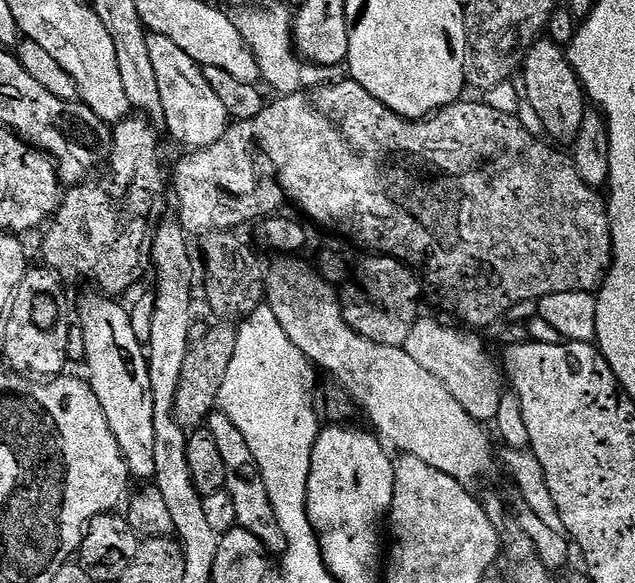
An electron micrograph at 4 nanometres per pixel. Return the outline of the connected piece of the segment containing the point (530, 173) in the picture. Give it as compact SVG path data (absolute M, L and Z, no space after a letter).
M345 78L334 84L324 84L320 88L311 88L305 92L289 92L276 98L258 114L249 120L237 120L229 123L226 134L208 148L189 151L176 164L176 208L180 211L178 223L188 234L200 232L227 232L239 229L239 224L248 224L251 220L271 217L279 213L280 208L289 200L297 204L306 215L320 224L333 220L346 235L360 244L372 248L373 253L382 256L394 256L404 261L409 269L415 270L422 277L423 283L436 291L436 296L452 312L457 312L468 324L484 328L496 319L507 317L514 306L527 300L539 301L543 296L555 292L590 292L595 293L604 283L612 263L610 251L610 221L605 197L597 189L584 182L575 163L560 152L551 148L551 143L543 144L543 139L530 134L522 122L513 113L494 110L490 105L464 104L457 102L443 108L434 116L422 120L405 120L394 114L378 98L366 94L358 82Z

